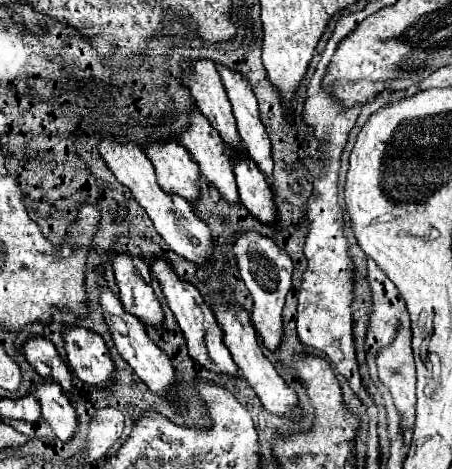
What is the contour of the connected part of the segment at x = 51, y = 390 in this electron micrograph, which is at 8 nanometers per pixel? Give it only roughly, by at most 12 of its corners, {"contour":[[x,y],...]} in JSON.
{"contour":[[57,384],[35,386],[43,418],[61,442],[79,426],[77,412]]}

